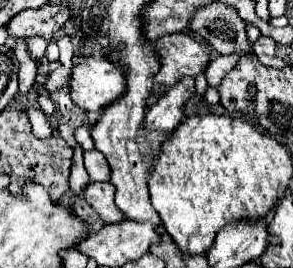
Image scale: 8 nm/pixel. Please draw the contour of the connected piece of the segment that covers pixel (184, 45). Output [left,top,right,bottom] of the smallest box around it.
[154,29,212,97]

